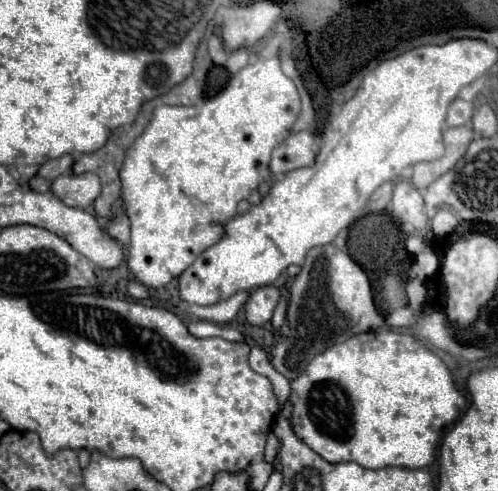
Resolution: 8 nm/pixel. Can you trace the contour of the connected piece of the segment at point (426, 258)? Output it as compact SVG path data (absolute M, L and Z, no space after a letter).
M425 250L423 254L417 256L415 264L411 266L411 276L425 280L425 278L429 278L437 270L437 266L439 266L437 256L431 250Z

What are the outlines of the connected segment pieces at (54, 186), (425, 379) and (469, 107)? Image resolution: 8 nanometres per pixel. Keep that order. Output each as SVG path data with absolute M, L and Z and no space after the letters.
M63 174L51 182L51 192L71 208L89 208L101 194L101 182L97 174Z
M381 330L379 336L365 332L353 336L345 344L333 346L317 354L305 372L291 380L291 428L313 452L329 464L357 462L363 468L423 468L435 460L435 448L443 428L457 420L467 406L467 400L457 392L447 366L419 340L407 334Z
M455 100L449 108L447 124L449 126L463 126L463 124L469 124L471 116L473 116L473 104L463 102L463 100Z

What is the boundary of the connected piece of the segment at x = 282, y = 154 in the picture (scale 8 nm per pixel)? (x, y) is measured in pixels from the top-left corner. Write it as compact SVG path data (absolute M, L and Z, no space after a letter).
M295 132L289 134L275 150L269 162L269 168L275 176L281 176L289 170L311 166L315 162L315 150L313 150L315 134L311 132Z

